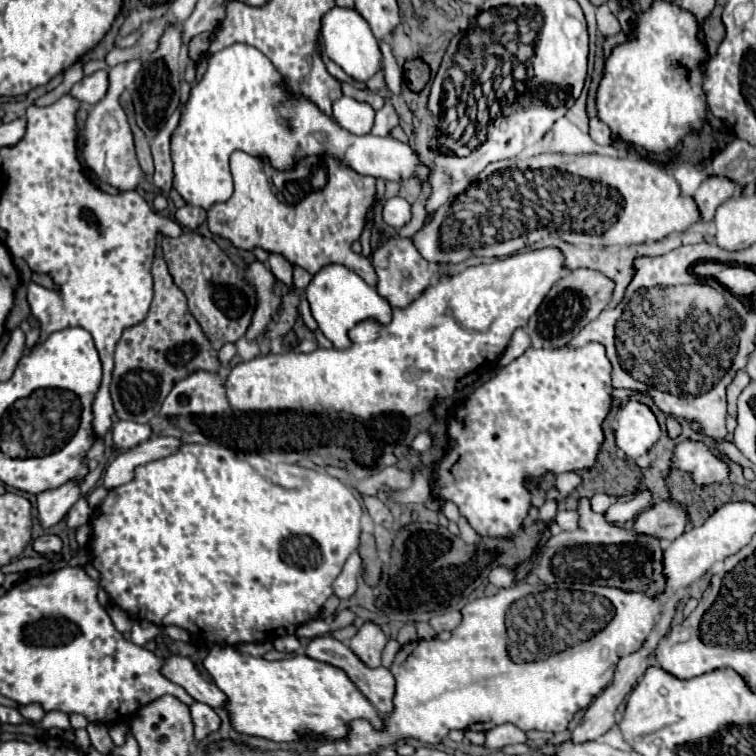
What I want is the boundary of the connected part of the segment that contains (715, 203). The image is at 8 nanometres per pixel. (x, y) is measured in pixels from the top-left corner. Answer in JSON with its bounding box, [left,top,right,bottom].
[693,177,737,223]

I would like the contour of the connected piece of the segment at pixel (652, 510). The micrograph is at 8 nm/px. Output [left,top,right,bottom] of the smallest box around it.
[633,501,687,541]

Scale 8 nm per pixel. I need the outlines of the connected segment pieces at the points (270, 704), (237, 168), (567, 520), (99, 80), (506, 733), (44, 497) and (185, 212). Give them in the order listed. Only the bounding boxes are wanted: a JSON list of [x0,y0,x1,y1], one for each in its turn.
[[203,645,383,743],[207,151,377,287],[555,510,579,531],[71,69,109,105],[485,725,527,749],[37,479,81,527],[177,205,205,229]]

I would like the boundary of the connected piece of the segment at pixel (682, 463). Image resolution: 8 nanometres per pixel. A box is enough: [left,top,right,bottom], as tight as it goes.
[675,441,729,485]

